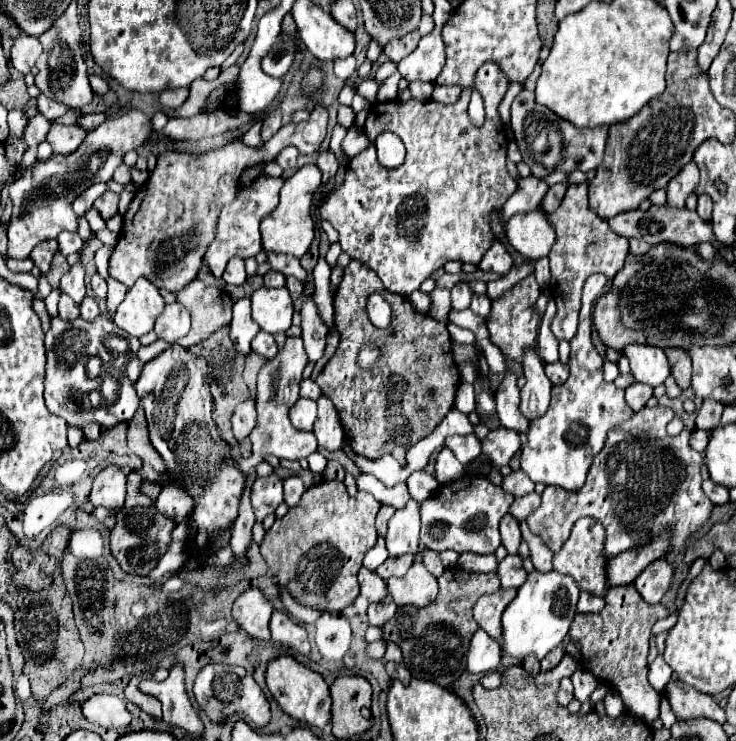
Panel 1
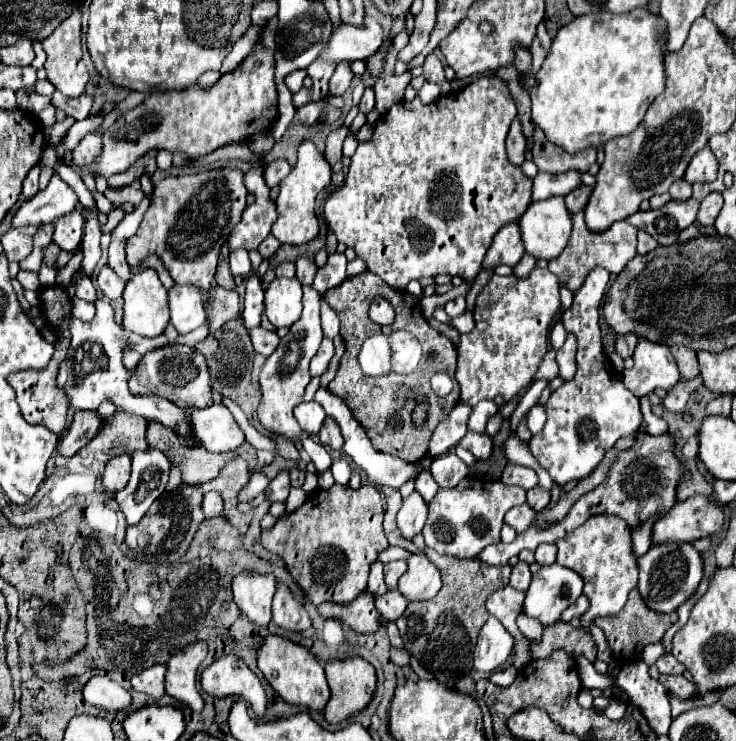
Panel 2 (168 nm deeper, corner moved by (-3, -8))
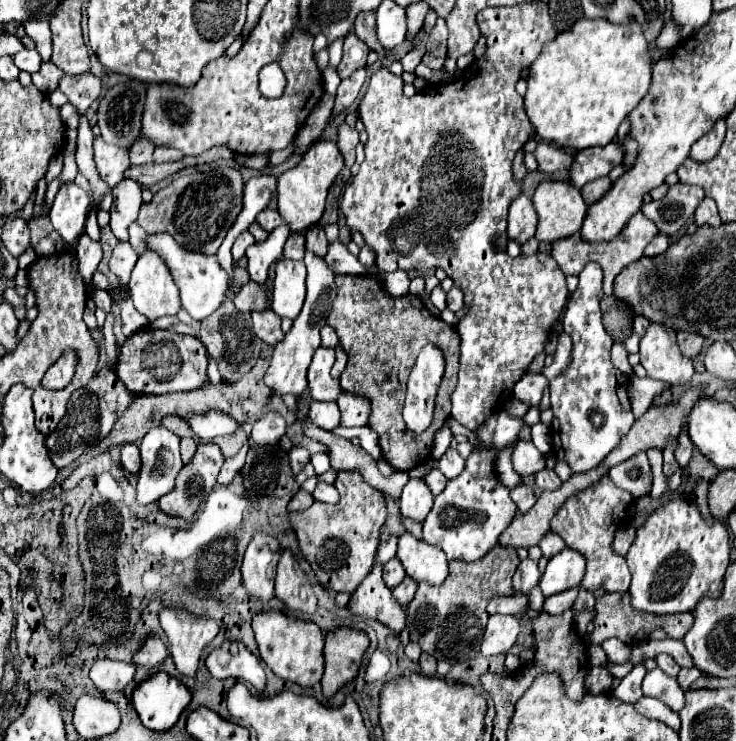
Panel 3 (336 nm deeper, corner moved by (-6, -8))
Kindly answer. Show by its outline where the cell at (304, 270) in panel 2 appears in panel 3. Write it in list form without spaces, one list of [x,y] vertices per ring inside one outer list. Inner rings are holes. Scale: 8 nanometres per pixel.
[[[319,227],[309,229],[309,233],[305,237],[305,249],[313,251],[315,255],[325,255],[325,251],[327,251],[327,239],[325,239],[325,233]]]

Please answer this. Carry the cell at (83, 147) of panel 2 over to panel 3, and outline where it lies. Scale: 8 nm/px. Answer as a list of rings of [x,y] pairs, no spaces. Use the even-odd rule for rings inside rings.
[[[95,137],[93,147],[95,147],[95,165],[99,177],[109,187],[115,187],[119,181],[123,181],[123,171],[129,167],[127,151],[107,145],[101,137]]]

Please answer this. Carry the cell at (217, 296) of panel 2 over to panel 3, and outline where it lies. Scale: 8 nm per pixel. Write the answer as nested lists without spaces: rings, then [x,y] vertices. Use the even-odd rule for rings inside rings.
[[[249,281],[237,291],[237,295],[233,297],[233,305],[237,311],[249,311],[249,313],[263,311],[265,297],[267,297],[267,287],[259,287],[257,283]]]

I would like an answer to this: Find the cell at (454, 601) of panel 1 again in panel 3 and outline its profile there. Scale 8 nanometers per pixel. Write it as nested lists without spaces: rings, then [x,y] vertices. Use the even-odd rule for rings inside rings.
[[[503,545],[493,547],[483,559],[473,561],[473,563],[461,561],[461,559],[449,561],[449,577],[445,579],[445,583],[439,587],[421,583],[417,587],[413,601],[407,605],[407,629],[411,633],[411,639],[415,639],[421,645],[423,653],[429,653],[437,661],[445,659],[451,663],[463,663],[463,661],[473,659],[479,653],[479,643],[481,643],[479,639],[485,633],[485,623],[489,619],[487,603],[497,595],[511,595],[513,593],[511,577],[515,573],[517,565],[519,565],[519,557],[517,557],[515,549],[503,547]]]

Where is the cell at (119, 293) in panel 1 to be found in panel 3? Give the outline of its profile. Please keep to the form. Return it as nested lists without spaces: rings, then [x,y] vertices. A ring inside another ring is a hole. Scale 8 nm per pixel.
[[[123,179],[117,187],[113,187],[113,205],[111,205],[111,231],[117,241],[129,239],[129,225],[137,219],[141,207],[141,187],[131,181]]]

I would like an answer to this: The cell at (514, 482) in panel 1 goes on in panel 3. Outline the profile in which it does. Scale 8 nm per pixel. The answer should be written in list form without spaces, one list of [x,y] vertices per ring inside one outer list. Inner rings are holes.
[[[517,441],[515,453],[513,453],[513,469],[521,477],[535,475],[537,471],[545,469],[545,459],[531,441]]]

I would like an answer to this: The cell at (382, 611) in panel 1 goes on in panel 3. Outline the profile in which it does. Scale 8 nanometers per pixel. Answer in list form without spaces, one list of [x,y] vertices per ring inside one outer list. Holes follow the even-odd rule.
[[[405,577],[395,589],[393,589],[393,597],[397,599],[399,605],[409,605],[409,601],[413,599],[415,595],[415,589],[417,589],[417,583],[413,583],[409,577]]]

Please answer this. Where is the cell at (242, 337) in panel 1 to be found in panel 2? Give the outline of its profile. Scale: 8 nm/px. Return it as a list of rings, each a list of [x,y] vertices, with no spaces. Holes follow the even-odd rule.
[[[254,273],[248,275],[246,279],[246,297],[244,297],[244,311],[242,311],[244,325],[248,329],[260,325],[262,311],[264,311],[264,289],[258,273]]]

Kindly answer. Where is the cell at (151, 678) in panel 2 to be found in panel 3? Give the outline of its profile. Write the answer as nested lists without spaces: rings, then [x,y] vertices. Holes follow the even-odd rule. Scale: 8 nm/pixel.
[[[151,637],[145,645],[143,645],[143,649],[135,655],[135,665],[145,665],[145,667],[153,667],[153,669],[157,669],[159,665],[163,665],[163,661],[169,657],[169,651],[167,651],[167,647],[163,645],[163,641],[161,639],[157,639],[157,637]]]

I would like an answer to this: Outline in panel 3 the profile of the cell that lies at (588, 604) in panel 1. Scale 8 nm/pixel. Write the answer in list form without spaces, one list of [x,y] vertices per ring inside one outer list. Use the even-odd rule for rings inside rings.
[[[577,587],[563,591],[563,593],[557,593],[557,595],[551,595],[545,599],[545,611],[551,615],[561,615],[561,611],[567,611],[573,607],[577,595],[579,595]]]

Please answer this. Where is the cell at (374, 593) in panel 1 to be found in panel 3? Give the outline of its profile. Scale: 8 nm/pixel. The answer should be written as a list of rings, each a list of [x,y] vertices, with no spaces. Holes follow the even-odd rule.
[[[397,535],[395,537],[391,537],[389,541],[383,541],[381,545],[379,545],[379,549],[377,549],[377,563],[379,565],[385,565],[389,559],[393,559],[395,557],[395,553],[397,553]]]

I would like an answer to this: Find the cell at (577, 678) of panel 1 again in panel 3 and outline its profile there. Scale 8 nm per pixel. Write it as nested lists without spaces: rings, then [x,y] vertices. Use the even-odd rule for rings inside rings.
[[[659,667],[653,671],[647,671],[641,689],[643,689],[643,695],[663,701],[675,713],[679,713],[685,703],[685,693],[679,687],[677,679],[665,675]]]

